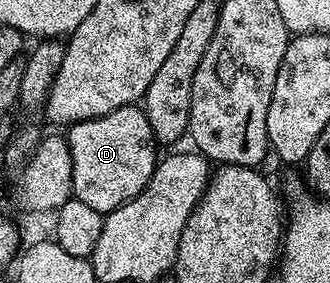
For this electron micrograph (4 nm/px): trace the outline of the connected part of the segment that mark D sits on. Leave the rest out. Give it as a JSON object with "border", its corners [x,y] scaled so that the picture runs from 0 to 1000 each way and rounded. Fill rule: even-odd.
{"border":[[[427,375],[367,378],[288,420],[248,420],[209,438],[206,463],[197,495],[218,555],[221,700],[294,746],[330,753],[421,689],[485,572],[461,449]]]}

